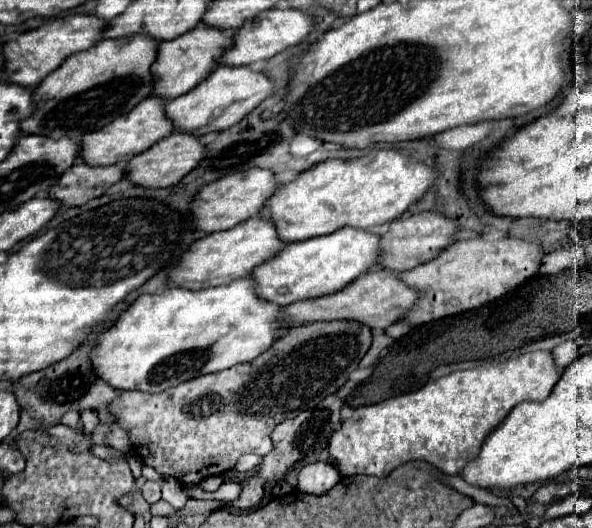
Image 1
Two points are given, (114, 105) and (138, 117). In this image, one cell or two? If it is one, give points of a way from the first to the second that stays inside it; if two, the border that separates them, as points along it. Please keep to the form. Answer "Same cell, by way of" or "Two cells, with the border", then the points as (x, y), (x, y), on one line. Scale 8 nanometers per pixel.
Two cells, with the border (80, 143), (86, 135), (104, 128), (107, 124), (111, 124), (119, 116), (124, 116), (126, 113), (131, 112), (145, 98), (154, 95)

